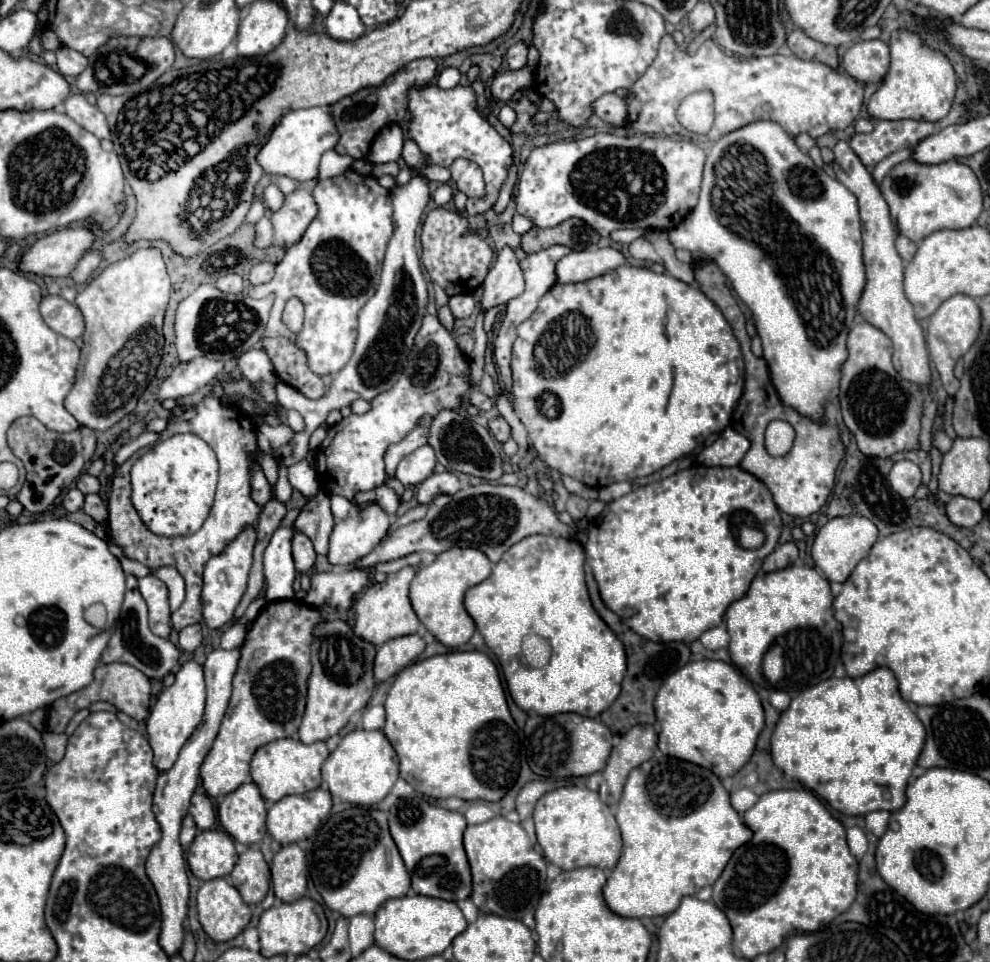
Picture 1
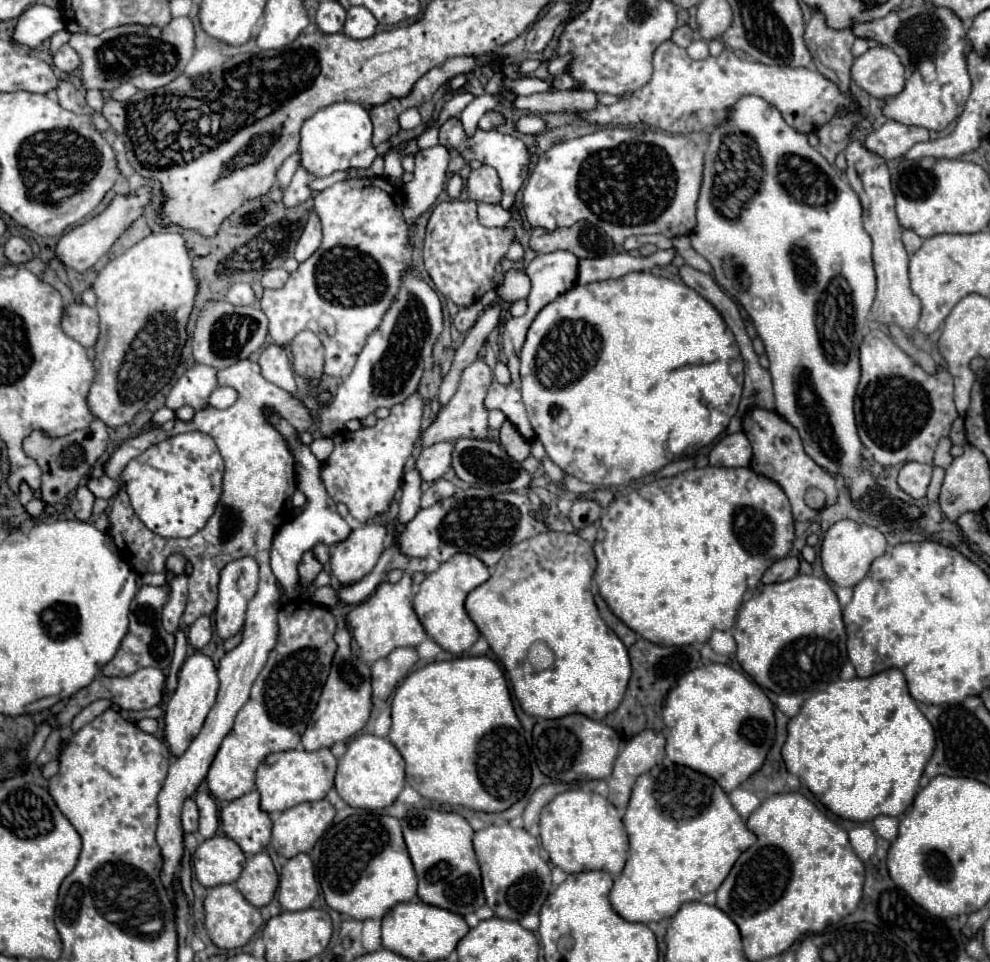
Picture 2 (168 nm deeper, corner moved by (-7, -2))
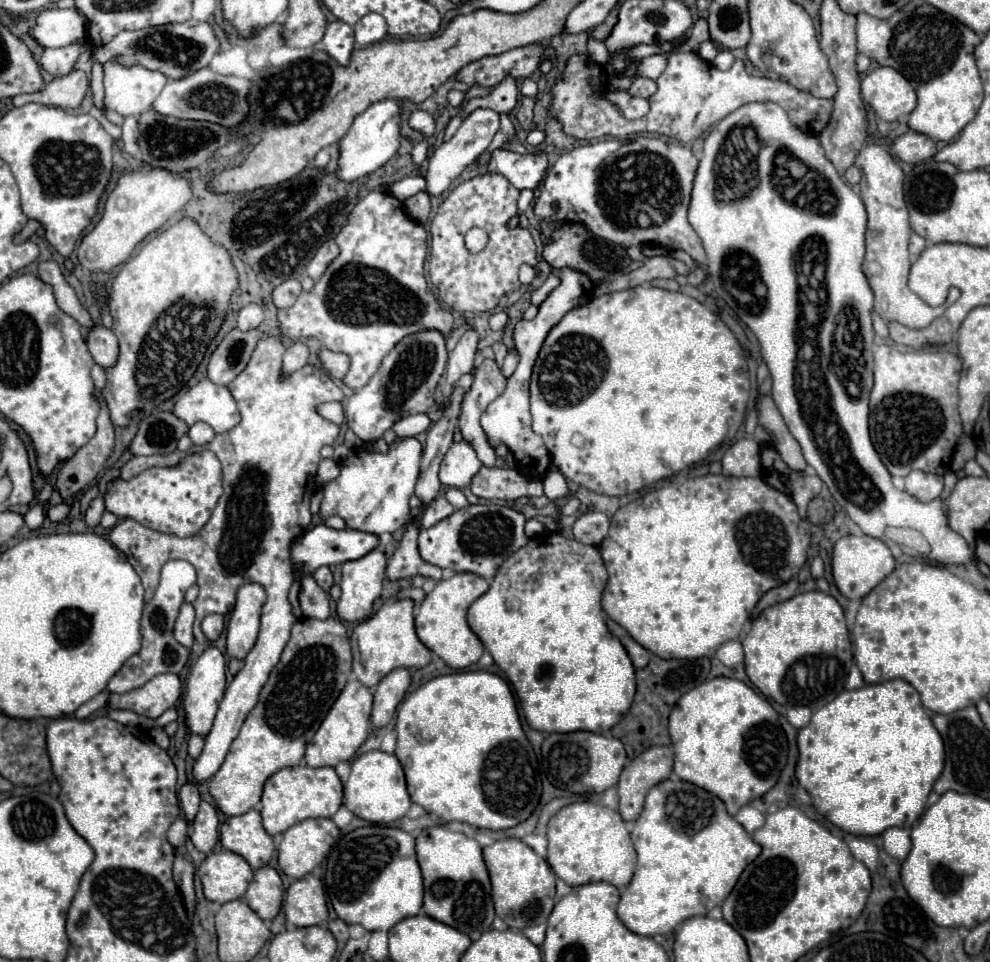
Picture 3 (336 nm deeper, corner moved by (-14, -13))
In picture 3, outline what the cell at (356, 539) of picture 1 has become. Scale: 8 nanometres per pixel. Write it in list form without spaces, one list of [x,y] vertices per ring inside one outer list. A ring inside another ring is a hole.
[[[372,550],[360,560],[342,564],[342,596],[336,602],[336,612],[344,622],[360,622],[370,616],[374,600],[382,592],[386,572],[386,556]]]

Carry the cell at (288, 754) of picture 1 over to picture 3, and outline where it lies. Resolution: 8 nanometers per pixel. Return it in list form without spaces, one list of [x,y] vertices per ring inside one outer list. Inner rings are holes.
[[[292,766],[272,774],[264,784],[262,794],[262,820],[270,836],[276,836],[290,826],[308,818],[332,818],[342,804],[342,782],[334,768],[312,768],[312,766]]]

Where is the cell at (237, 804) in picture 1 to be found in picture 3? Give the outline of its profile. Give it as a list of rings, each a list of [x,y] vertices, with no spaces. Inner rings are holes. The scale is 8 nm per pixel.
[[[256,810],[228,818],[220,828],[220,842],[224,850],[244,856],[252,870],[266,866],[274,852],[272,836],[264,830],[262,816]]]

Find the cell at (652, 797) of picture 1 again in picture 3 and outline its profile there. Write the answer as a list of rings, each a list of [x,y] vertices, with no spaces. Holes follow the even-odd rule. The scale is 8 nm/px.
[[[670,776],[668,780],[650,788],[644,810],[632,830],[632,842],[638,854],[636,872],[632,882],[622,890],[616,912],[622,924],[640,936],[670,934],[680,922],[692,916],[708,914],[714,906],[720,906],[722,900],[732,892],[742,870],[760,854],[760,846],[726,812],[726,806],[718,796],[690,782],[678,780],[676,776]]]

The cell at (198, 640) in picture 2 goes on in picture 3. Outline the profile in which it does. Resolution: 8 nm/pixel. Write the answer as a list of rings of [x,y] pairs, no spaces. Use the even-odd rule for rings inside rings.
[[[210,614],[210,616],[206,616],[204,622],[202,622],[202,630],[204,630],[206,638],[210,642],[214,642],[222,634],[222,630],[224,630],[224,616],[222,614]]]

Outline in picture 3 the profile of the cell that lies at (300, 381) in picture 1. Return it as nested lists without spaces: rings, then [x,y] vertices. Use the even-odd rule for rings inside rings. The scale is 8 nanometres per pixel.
[[[322,348],[320,352],[320,358],[324,362],[324,368],[326,372],[334,378],[334,380],[342,380],[350,368],[350,358],[346,354],[336,354],[336,352],[330,352],[328,348]]]

